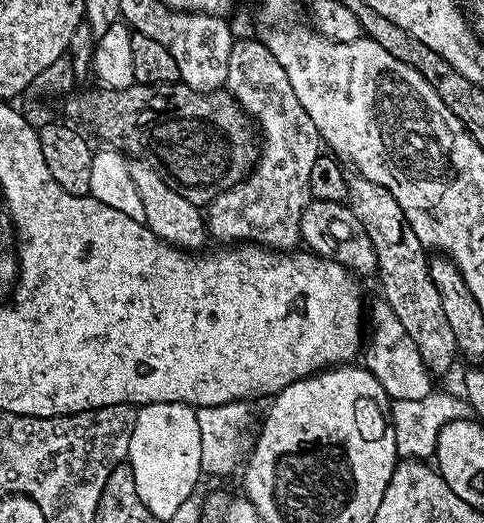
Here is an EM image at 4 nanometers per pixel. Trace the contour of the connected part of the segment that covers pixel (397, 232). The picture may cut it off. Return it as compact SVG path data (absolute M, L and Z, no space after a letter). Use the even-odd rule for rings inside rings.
M353 172L347 180L348 199L346 204L348 210L354 215L354 219L358 219L358 223L362 223L362 231L366 231L366 235L370 235L370 243L374 247L376 256L376 273L378 278L380 277L380 289L384 292L383 304L390 311L394 311L394 315L398 315L398 323L402 323L406 336L414 339L414 347L418 347L418 355L422 357L422 363L427 367L428 372L433 375L446 372L455 363L456 357L458 358L458 350L454 331L450 327L450 323L446 323L446 311L442 311L442 299L438 299L438 287L434 287L434 279L430 279L429 254L418 239L418 235L414 235L414 227L410 227L410 223L406 223L406 215L402 211L402 207L398 207L398 199L394 199L394 195L390 195L390 191L386 191L386 187L378 187L378 183L366 179L358 172Z

